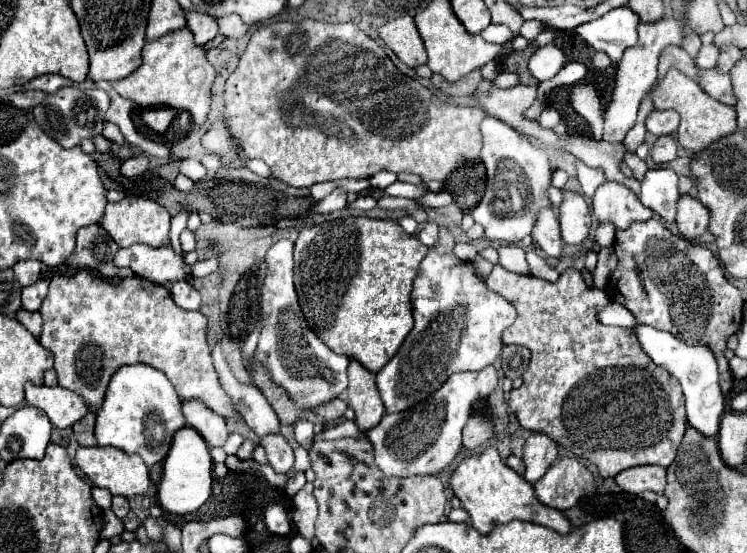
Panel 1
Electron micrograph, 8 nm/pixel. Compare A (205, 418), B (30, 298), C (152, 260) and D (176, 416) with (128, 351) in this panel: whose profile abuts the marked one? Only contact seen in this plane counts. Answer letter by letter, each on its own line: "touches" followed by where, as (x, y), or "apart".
A: touches (206, 404)
B: touches (45, 294)
C: touches (149, 280)
D: touches (147, 365)

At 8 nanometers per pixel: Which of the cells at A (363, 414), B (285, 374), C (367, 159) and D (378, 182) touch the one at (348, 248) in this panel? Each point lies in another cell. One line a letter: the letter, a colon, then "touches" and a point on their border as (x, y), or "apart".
A: touches (362, 364)
B: touches (294, 283)
C: apart
D: apart

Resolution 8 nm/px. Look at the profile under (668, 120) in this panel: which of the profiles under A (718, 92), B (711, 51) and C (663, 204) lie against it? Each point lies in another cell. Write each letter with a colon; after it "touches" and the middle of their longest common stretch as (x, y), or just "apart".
A: apart
B: apart
C: apart

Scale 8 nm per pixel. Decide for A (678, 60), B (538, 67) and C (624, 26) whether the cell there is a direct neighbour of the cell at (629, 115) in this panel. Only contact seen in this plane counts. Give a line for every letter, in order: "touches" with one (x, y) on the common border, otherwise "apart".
A: touches (658, 57)
B: apart
C: touches (631, 46)

